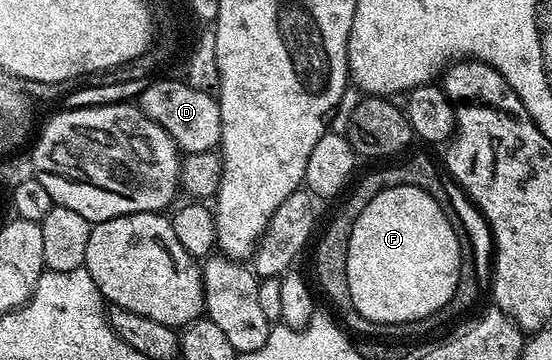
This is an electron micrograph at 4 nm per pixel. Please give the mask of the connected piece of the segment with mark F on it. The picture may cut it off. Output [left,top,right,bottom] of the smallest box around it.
[346,186,460,324]

